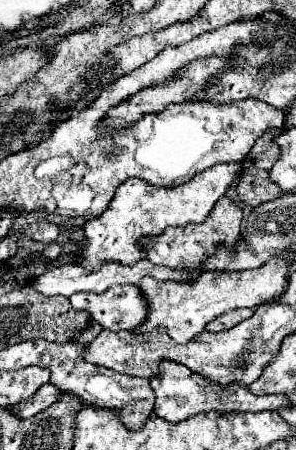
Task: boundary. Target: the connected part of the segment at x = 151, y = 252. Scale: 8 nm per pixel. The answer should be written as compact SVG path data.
M222 197L212 213L208 215L206 223L200 225L184 225L184 227L168 227L164 229L160 235L156 237L144 237L140 239L140 249L146 253L146 259L150 259L156 265L164 265L170 269L180 269L180 267L198 267L206 253L216 245L216 243L224 243L224 245L234 245L234 241L240 235L240 223L242 223L242 209L230 201L228 197Z

